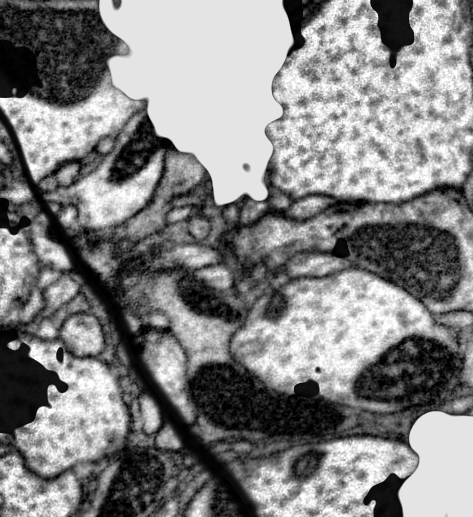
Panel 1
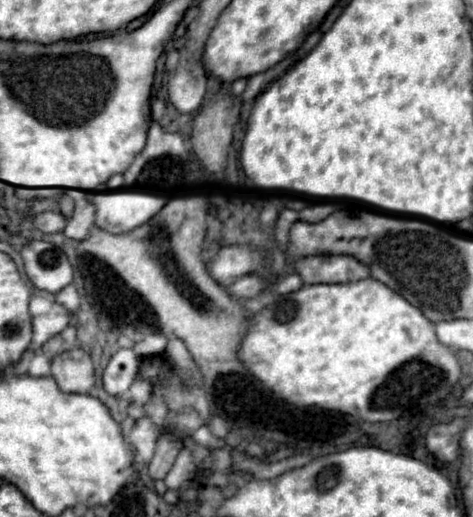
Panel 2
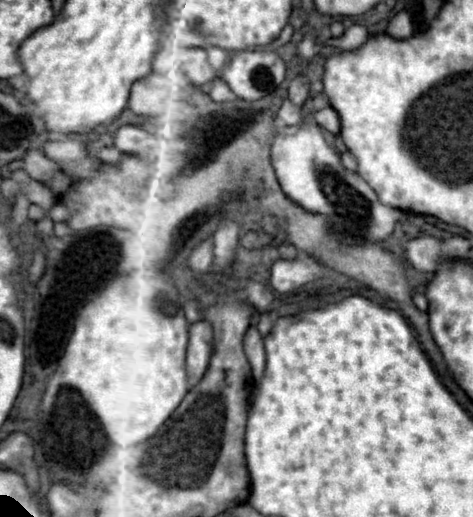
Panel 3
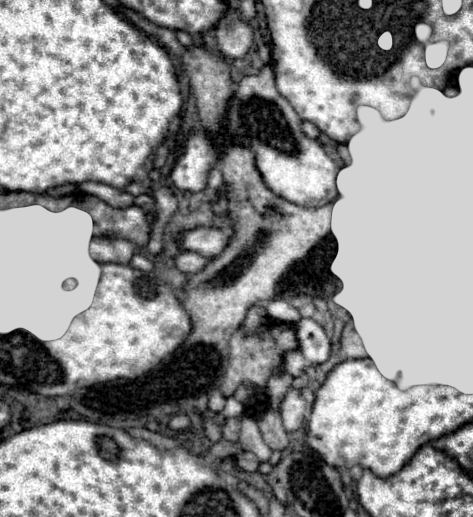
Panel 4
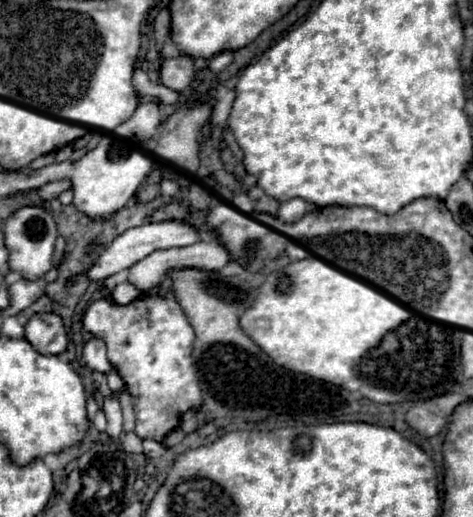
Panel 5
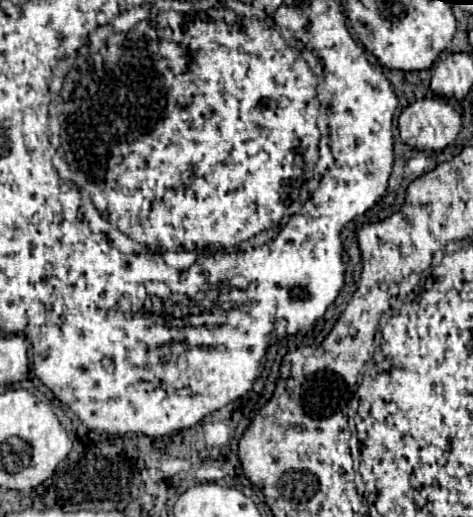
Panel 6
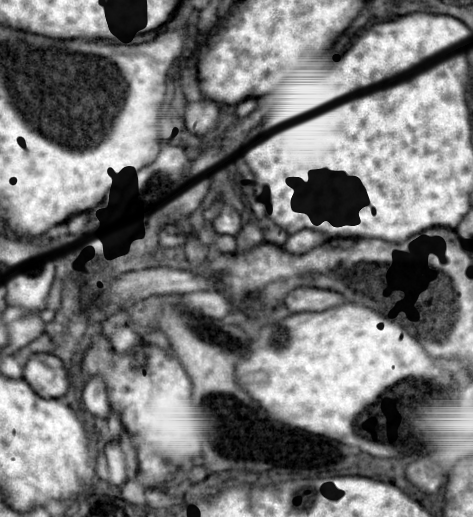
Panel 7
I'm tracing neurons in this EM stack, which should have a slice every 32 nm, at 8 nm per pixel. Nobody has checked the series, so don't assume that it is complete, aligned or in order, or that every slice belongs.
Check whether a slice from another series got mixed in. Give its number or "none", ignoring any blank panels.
6

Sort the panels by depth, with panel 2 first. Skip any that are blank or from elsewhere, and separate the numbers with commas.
2, 4, 3, 1, 7, 5

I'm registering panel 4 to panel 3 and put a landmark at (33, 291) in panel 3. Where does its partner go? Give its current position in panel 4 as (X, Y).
(151, 423)

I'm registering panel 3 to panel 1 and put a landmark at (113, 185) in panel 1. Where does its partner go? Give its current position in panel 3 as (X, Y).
(308, 161)

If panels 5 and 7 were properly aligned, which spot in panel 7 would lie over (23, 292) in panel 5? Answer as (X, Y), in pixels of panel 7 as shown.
(20, 330)

